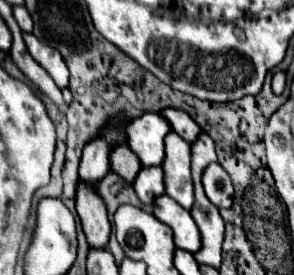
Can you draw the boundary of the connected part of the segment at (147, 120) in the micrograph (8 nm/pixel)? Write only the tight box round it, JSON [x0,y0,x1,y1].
[127,114,171,166]

